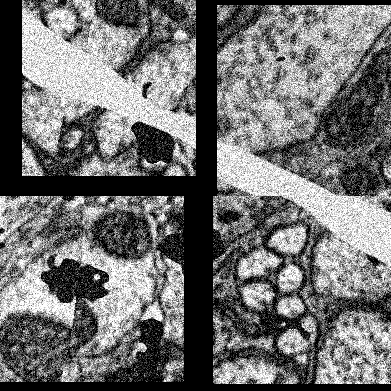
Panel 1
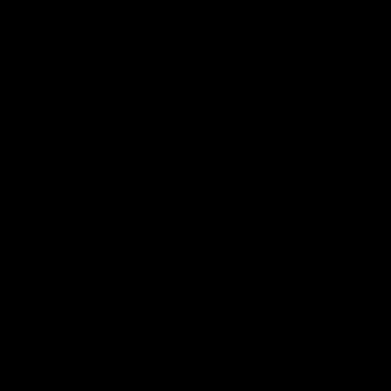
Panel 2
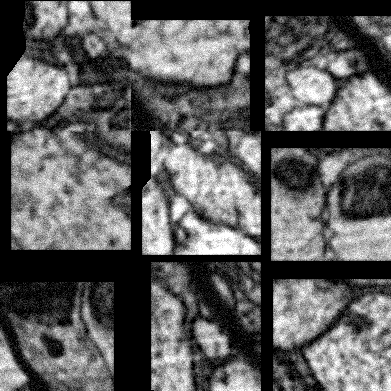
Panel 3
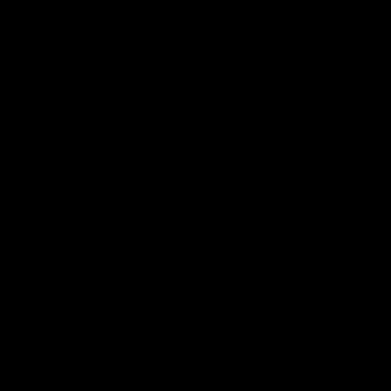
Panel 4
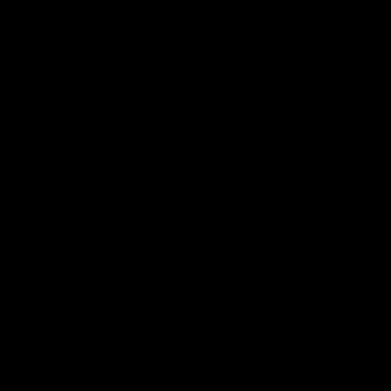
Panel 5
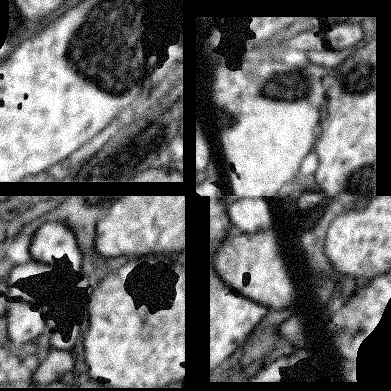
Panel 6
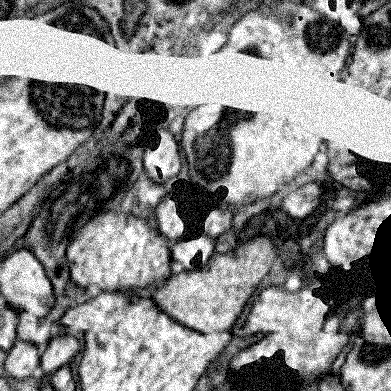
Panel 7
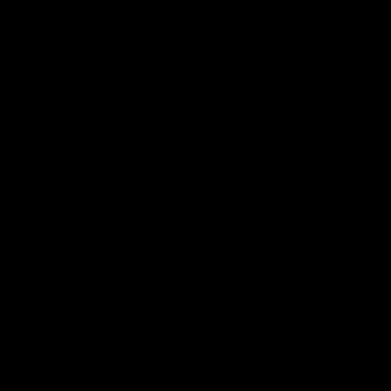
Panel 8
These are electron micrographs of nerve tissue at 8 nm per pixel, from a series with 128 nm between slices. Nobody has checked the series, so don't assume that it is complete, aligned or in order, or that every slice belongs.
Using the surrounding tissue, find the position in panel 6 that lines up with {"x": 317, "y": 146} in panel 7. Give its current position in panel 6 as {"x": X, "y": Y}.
{"x": 302, "y": 145}

